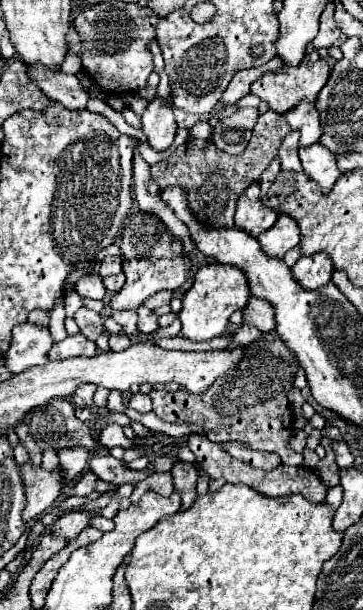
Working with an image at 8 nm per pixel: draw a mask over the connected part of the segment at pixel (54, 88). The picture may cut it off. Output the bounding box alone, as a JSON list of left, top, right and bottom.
[26,64,88,110]

